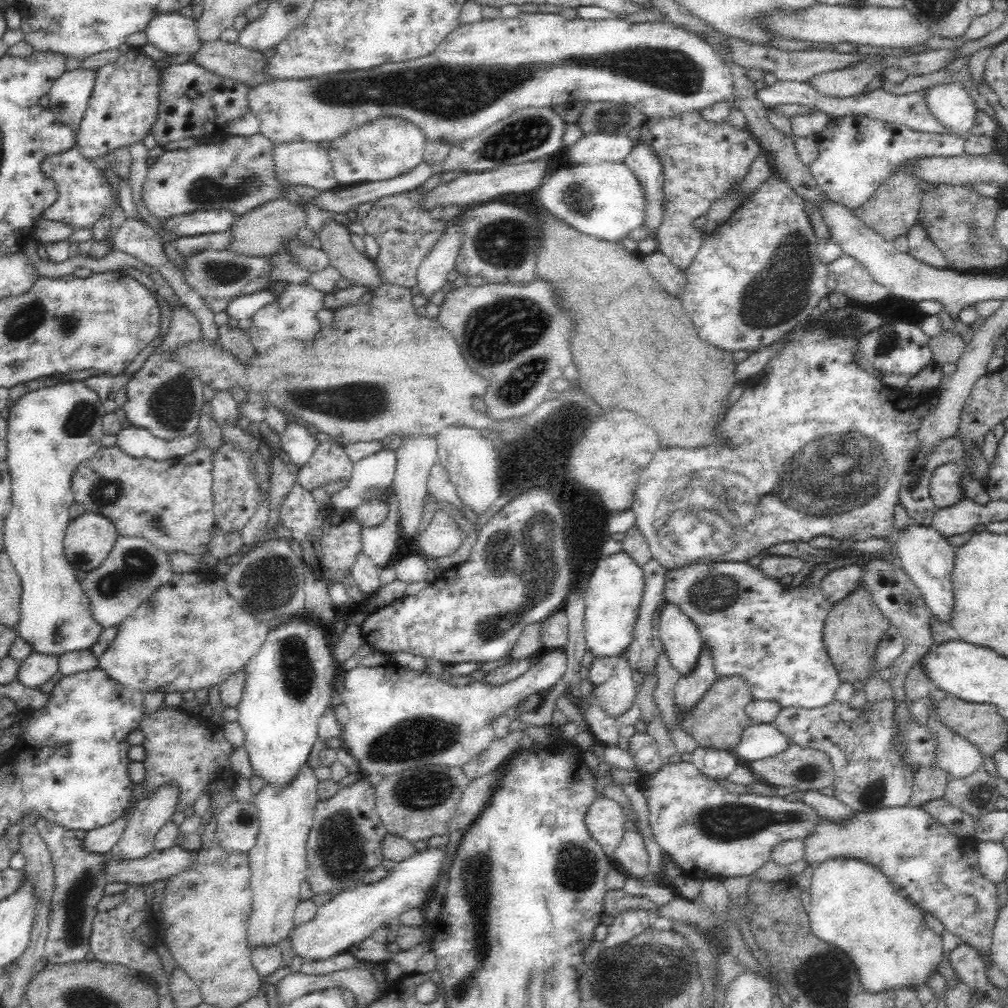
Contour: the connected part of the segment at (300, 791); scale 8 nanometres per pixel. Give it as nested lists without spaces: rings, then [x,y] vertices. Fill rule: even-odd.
[[[304,762],[298,767],[298,772],[288,782],[281,785],[265,783],[254,793],[253,803],[259,813],[259,833],[256,846],[249,851],[249,867],[251,872],[250,888],[252,893],[252,912],[247,926],[248,945],[254,947],[277,945],[294,928],[293,916],[300,900],[300,884],[306,879],[307,852],[306,841],[311,830],[315,806],[317,803],[317,786],[319,780],[314,775],[310,763]]]

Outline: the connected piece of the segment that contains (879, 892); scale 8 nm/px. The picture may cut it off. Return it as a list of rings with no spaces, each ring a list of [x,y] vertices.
[[[827,858],[813,866],[811,886],[808,888],[810,903],[806,906],[811,931],[820,940],[842,948],[858,969],[862,985],[872,992],[925,983],[927,976],[937,970],[943,958],[942,939],[926,923],[925,912],[910,899],[902,896],[890,878],[876,865],[860,858]]]

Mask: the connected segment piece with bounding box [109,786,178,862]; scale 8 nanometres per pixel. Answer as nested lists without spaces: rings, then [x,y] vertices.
[[[162,786],[148,798],[140,800],[122,838],[109,850],[111,859],[116,862],[138,860],[154,851],[154,836],[176,812],[177,798],[177,788]]]

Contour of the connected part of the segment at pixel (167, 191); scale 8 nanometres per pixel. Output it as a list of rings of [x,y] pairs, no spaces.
[[[254,134],[254,136],[236,136],[233,137],[227,143],[220,143],[220,145],[216,145],[216,143],[207,143],[207,145],[200,145],[197,147],[192,147],[191,149],[176,149],[166,151],[163,156],[157,158],[156,163],[148,168],[148,174],[146,176],[146,180],[142,186],[142,203],[146,207],[146,210],[156,218],[156,220],[162,221],[170,221],[171,218],[178,217],[184,214],[189,214],[198,210],[212,210],[216,208],[230,208],[235,214],[238,214],[239,217],[250,212],[250,210],[254,210],[254,208],[258,208],[258,206],[262,206],[264,202],[268,202],[268,200],[272,198],[283,198],[280,195],[280,192],[276,192],[279,187],[283,187],[283,184],[279,184],[277,180],[275,180],[273,175],[272,159],[271,152],[274,142],[272,142],[268,137],[262,134]]]

